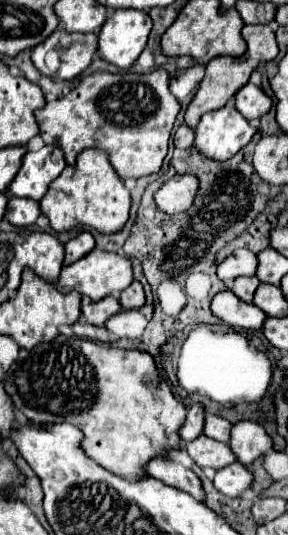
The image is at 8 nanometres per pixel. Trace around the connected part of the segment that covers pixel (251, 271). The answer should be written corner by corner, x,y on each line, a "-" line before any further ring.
242,248
232,252
220,266
218,266
218,278
224,280
226,284
230,284
234,278
238,276
256,276
256,254

